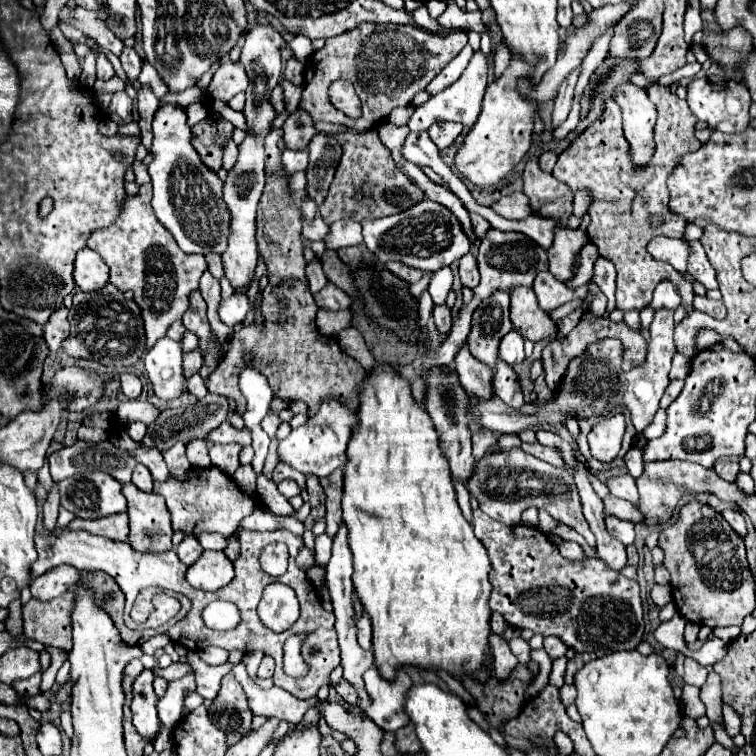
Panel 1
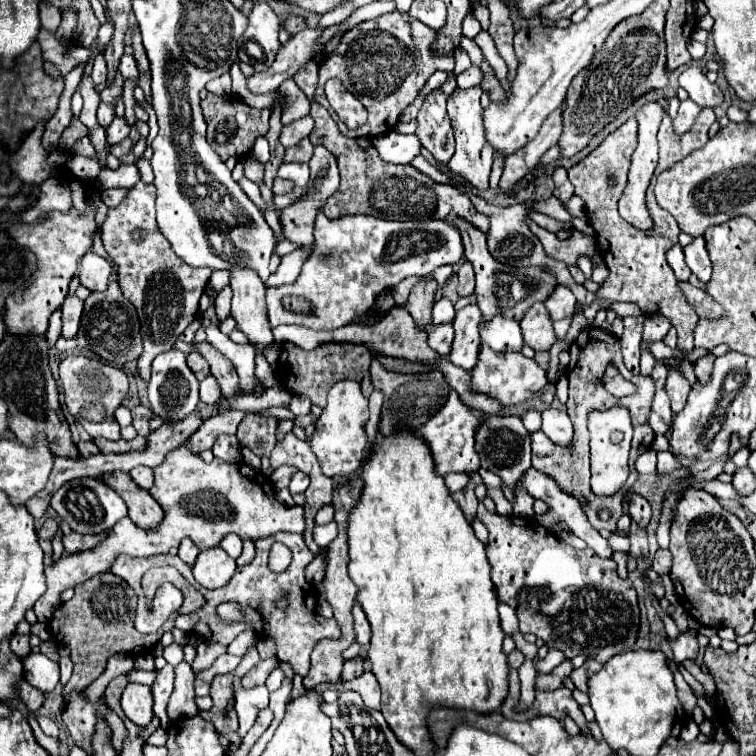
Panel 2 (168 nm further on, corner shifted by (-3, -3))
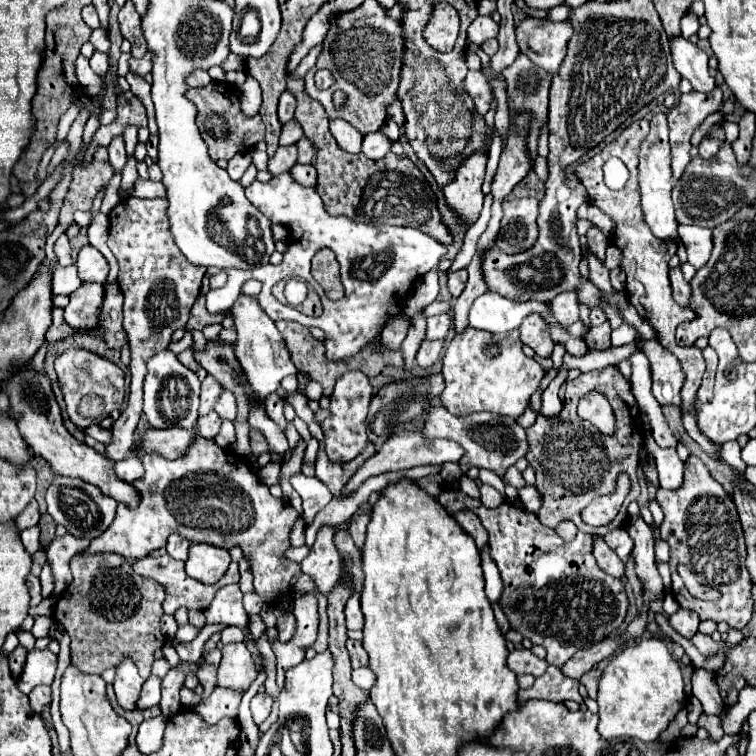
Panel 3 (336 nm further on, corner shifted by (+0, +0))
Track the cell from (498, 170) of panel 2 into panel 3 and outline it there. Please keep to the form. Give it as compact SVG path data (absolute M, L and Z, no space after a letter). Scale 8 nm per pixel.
M491 193L487 194L484 198L484 204L478 220L467 231L463 246L456 255L449 272L455 272L459 269L466 268L471 262L476 253L476 245L480 235L487 228L488 221L491 216L491 205L493 196Z

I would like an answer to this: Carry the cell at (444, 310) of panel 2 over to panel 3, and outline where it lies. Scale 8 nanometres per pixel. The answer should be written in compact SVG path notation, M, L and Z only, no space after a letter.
M438 314L438 316L430 316L428 318L428 332L426 332L426 338L428 340L438 340L438 338L444 338L448 334L452 326L452 320L448 314Z

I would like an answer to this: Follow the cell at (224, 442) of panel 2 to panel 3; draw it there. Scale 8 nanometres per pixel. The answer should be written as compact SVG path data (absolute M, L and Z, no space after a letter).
M212 410L210 414L198 418L198 432L200 432L200 436L206 436L208 440L214 440L216 434L220 432L220 424L222 424L222 418Z

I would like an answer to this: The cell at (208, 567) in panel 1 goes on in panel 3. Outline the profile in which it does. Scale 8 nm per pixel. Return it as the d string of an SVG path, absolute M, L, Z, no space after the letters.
M192 544L190 556L186 560L186 574L206 584L214 584L224 576L228 564L230 554L226 548L218 548L212 544Z

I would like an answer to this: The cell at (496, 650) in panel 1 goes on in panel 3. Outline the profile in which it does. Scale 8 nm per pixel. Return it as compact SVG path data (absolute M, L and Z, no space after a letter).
M548 666L548 670L536 678L534 686L528 690L518 690L518 702L524 704L526 700L550 700L550 702L566 702L574 700L582 704L582 696L578 694L578 680L566 678L560 668Z

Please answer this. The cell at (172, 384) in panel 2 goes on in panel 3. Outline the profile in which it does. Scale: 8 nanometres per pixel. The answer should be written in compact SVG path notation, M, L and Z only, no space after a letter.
M162 350L148 360L148 374L144 382L144 414L152 428L184 426L192 428L198 420L200 380L196 372L188 370L172 350Z

